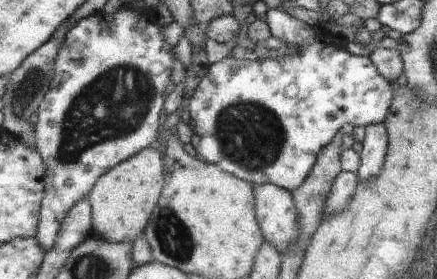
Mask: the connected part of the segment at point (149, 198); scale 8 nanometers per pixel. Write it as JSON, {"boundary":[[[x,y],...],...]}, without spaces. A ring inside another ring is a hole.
{"boundary":[[[145,148],[122,164],[110,169],[88,197],[92,207],[94,233],[110,242],[133,242],[145,235],[154,209],[158,207],[166,185],[163,155],[155,148]]]}

